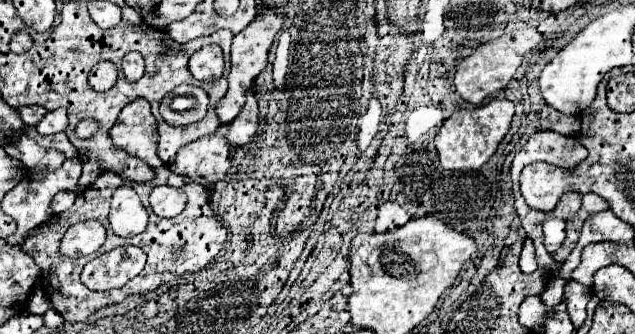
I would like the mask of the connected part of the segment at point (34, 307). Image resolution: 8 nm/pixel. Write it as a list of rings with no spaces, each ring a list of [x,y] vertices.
[[[35,288],[33,294],[31,294],[31,298],[29,298],[29,302],[27,302],[27,312],[41,316],[41,314],[45,314],[49,308],[51,308],[51,302],[49,302],[49,298],[45,296],[45,292],[43,292],[41,288]]]

